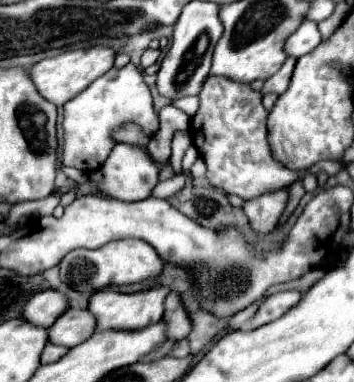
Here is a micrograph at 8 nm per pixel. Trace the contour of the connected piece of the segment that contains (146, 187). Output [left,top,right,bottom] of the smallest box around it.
[97,144,159,202]

